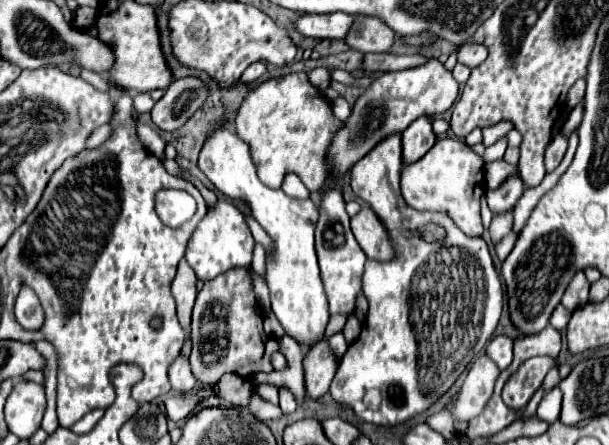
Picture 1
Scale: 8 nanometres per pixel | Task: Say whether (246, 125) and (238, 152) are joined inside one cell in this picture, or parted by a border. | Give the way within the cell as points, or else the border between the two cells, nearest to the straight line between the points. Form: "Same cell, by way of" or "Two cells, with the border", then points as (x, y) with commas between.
Two cells, with the border (234, 127), (237, 135), (244, 142), (247, 142), (250, 147), (251, 157), (259, 179), (270, 188), (281, 189)

